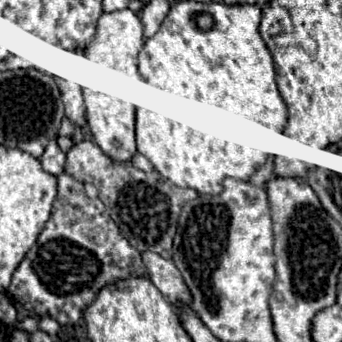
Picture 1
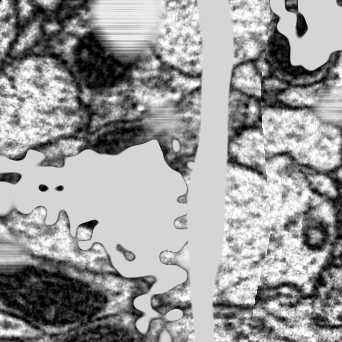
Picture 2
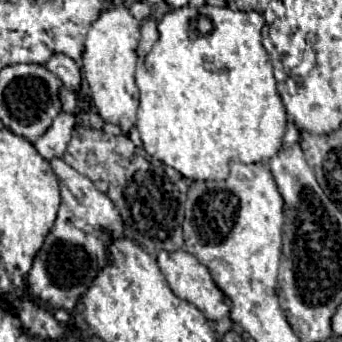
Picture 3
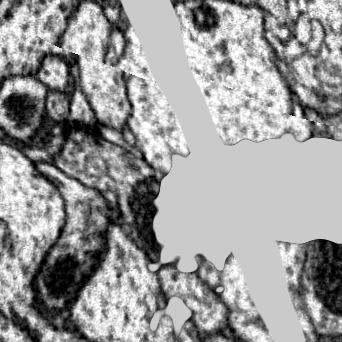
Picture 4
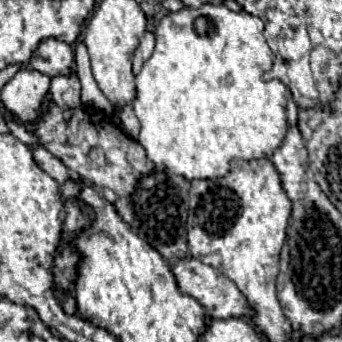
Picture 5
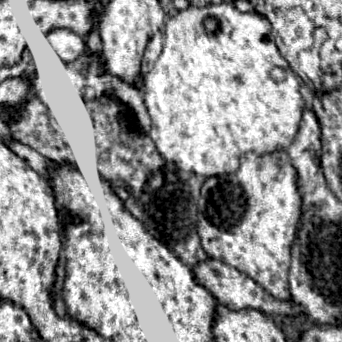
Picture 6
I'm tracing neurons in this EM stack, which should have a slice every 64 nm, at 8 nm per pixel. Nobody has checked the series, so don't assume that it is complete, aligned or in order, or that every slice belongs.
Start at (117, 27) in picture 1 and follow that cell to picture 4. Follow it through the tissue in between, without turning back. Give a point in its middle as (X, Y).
(83, 48)

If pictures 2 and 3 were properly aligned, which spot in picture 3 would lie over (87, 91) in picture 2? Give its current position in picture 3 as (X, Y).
(107, 264)

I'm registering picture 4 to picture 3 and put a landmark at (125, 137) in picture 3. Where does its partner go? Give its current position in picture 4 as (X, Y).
(122, 145)

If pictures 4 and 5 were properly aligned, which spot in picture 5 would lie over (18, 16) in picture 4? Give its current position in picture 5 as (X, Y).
(37, 16)

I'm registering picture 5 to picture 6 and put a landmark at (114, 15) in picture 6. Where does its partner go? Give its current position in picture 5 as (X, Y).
(99, 20)

